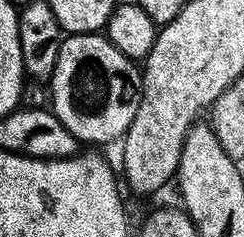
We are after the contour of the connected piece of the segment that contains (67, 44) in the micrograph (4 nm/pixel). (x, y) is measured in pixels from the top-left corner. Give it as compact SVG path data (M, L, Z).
M101 33L72 34L62 39L60 60L56 60L54 74L48 83L48 98L52 103L53 114L60 120L60 124L64 124L64 128L68 128L68 132L72 132L72 136L79 143L114 141L117 143L125 138L136 116L138 102L142 98L140 70Z

